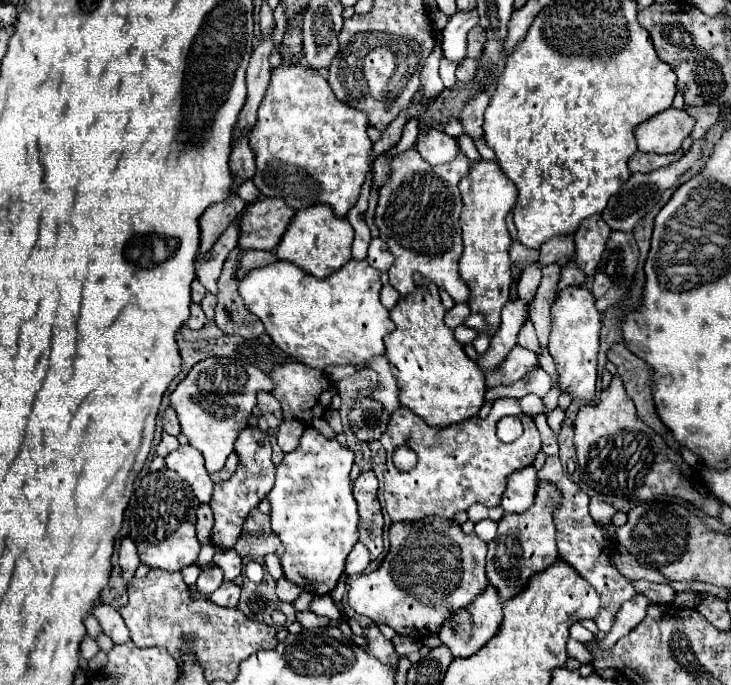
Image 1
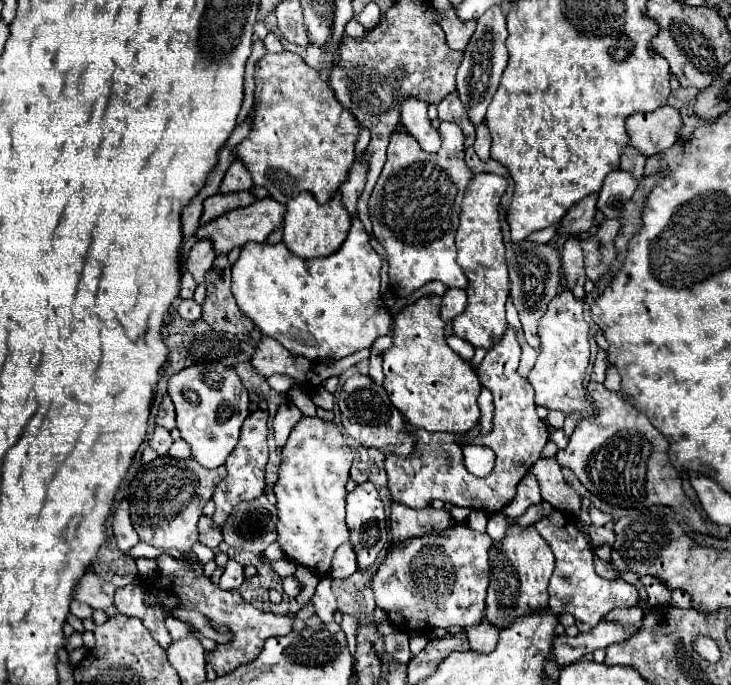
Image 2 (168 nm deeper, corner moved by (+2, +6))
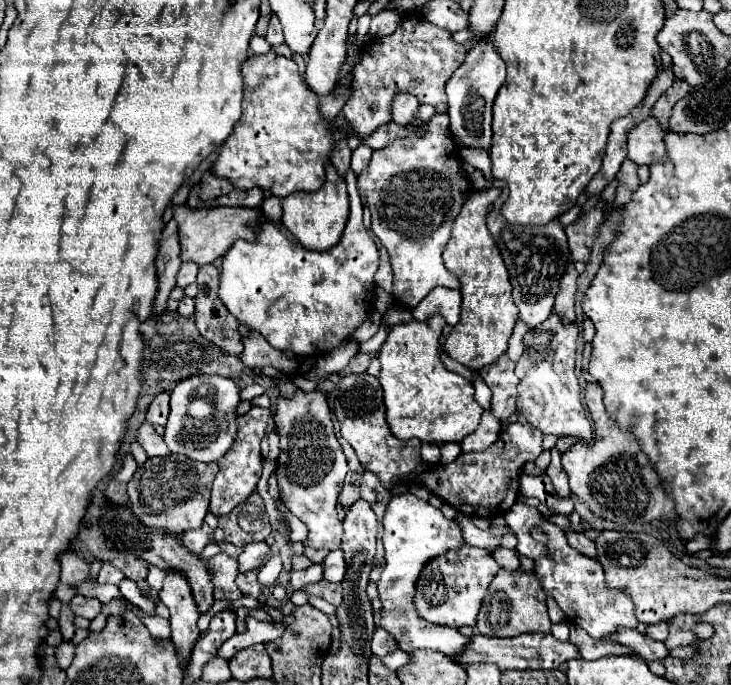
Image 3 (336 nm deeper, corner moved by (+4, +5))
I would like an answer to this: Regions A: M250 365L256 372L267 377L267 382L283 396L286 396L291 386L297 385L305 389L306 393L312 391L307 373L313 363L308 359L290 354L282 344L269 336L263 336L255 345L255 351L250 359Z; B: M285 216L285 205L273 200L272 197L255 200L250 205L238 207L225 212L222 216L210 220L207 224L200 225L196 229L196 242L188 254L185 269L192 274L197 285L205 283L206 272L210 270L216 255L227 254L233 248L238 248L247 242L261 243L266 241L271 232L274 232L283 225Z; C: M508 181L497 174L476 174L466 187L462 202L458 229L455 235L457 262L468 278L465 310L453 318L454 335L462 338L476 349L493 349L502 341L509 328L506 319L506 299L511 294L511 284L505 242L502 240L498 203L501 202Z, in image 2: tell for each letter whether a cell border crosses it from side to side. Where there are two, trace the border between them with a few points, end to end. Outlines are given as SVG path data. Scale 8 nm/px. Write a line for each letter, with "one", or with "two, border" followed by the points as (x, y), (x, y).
A: two, border (267, 377), (270, 374), (284, 374), (290, 376), (295, 384)
B: two, border (196, 241), (203, 238), (207, 239), (217, 254)
C: one

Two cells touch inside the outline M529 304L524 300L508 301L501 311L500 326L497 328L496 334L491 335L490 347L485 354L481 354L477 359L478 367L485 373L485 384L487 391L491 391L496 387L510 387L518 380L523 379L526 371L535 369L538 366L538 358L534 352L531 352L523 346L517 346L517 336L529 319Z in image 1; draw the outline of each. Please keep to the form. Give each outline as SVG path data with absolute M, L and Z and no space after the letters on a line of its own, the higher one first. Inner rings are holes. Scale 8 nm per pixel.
M524 300L508 301L501 311L500 326L497 328L496 334L491 335L490 347L485 354L481 354L477 359L478 367L482 371L500 365L505 355L516 345L517 336L529 319L529 304Z
M514 345L508 355L505 355L500 365L491 367L485 372L487 391L496 387L510 387L518 380L523 379L526 371L538 366L538 358L523 346Z

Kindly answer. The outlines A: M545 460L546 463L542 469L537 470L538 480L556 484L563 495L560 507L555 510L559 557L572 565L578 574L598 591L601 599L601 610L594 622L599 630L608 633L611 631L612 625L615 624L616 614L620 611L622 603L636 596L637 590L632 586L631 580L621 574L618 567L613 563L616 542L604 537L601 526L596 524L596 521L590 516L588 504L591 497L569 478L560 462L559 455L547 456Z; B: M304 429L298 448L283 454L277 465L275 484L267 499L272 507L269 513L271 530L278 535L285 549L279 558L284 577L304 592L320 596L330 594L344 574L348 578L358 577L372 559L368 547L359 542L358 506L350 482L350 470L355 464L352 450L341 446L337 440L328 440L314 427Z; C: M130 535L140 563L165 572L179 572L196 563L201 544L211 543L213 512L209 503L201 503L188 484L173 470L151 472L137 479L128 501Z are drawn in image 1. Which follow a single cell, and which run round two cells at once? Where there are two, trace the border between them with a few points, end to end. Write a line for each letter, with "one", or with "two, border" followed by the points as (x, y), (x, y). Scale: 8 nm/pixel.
A: one
B: two, border (358, 540), (347, 554), (344, 573)
C: two, border (200, 502), (196, 509), (194, 526), (196, 537), (201, 543)

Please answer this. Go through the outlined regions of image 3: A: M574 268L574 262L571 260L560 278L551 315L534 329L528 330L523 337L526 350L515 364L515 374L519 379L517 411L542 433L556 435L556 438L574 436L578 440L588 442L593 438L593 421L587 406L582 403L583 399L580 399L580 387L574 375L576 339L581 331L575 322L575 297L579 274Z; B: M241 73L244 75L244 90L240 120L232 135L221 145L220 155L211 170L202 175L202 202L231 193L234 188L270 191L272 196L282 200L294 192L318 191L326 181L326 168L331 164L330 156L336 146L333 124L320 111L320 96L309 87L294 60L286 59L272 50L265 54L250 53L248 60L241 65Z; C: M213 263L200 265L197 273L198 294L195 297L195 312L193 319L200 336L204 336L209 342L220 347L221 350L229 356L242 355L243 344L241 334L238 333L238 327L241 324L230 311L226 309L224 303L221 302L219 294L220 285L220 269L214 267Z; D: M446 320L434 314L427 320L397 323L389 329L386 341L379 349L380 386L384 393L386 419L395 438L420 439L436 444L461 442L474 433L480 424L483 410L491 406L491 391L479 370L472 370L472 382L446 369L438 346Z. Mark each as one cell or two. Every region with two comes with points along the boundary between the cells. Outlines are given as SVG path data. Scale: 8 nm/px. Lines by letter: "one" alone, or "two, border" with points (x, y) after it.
A: two, border (553, 312), (564, 322), (574, 322)
B: two, border (209, 171), (226, 178), (235, 187)
C: one
D: two, border (471, 382), (474, 398), (483, 409)

